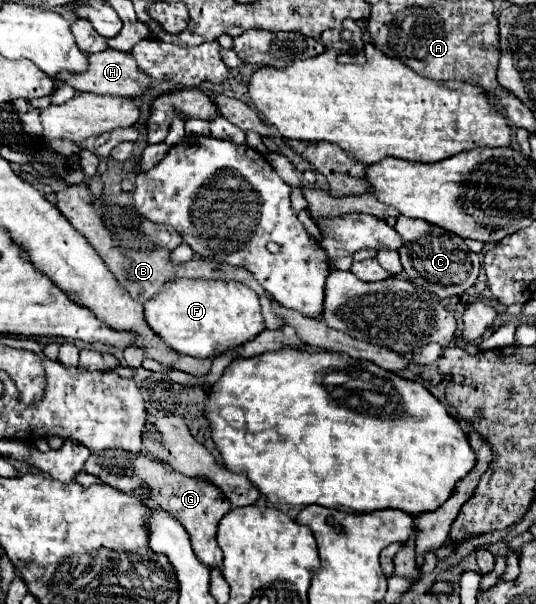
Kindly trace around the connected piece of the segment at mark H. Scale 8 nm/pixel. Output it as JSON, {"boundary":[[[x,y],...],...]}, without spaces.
{"boundary":[[[108,48],[90,54],[88,72],[82,76],[68,76],[68,84],[80,92],[142,96],[150,88],[150,78],[138,68],[132,54]]]}

